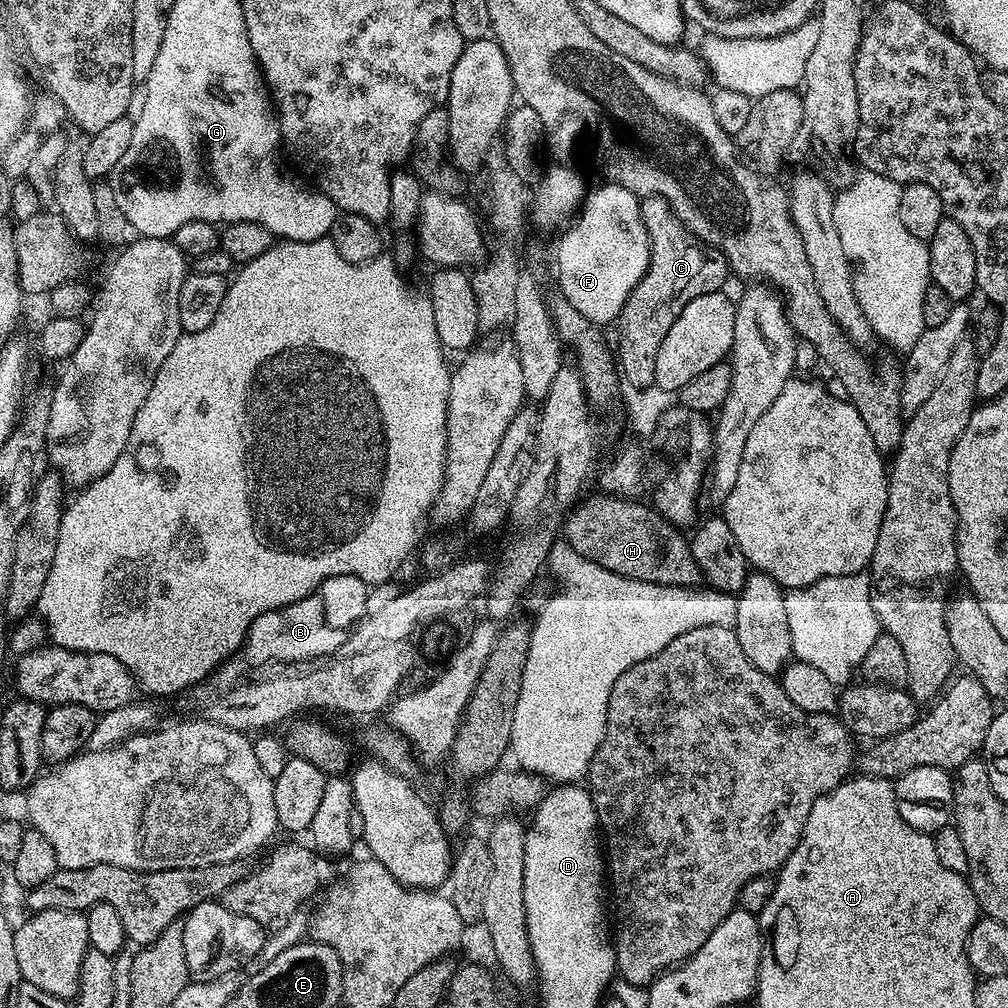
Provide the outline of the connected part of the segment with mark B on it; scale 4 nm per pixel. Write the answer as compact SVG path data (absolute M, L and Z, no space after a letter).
M318 594L307 596L285 607L259 615L251 623L237 655L229 656L208 678L217 693L232 691L245 676L248 666L256 668L270 662L302 662L321 659L341 651L348 640L347 629L330 626L324 616L324 605Z

